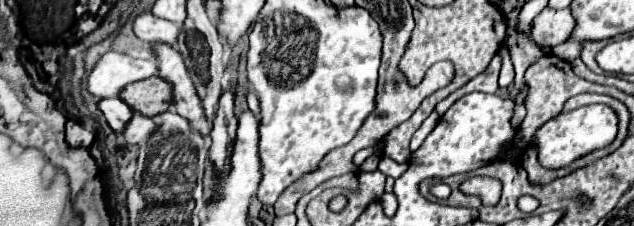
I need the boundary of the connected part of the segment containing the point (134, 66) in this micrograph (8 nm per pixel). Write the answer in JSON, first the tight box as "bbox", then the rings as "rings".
{"bbox":[86,51,158,97],"rings":[[[108,51],[104,53],[94,69],[88,73],[86,89],[96,97],[118,97],[118,93],[134,81],[148,79],[158,73],[154,61],[132,59],[128,55]]]}

